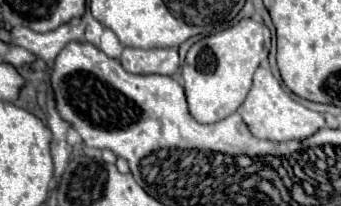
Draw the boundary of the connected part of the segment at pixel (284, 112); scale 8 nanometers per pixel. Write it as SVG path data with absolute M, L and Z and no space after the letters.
M257 68L249 96L237 112L243 116L243 120L247 122L247 126L251 128L251 132L257 138L271 140L271 142L305 140L305 138L313 136L317 130L325 128L325 118L319 112L313 112L313 110L305 108L303 104L299 104L297 100L293 100L283 90L279 80L271 74L271 70L267 70L267 68Z

